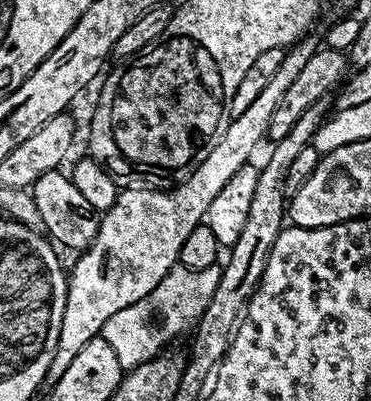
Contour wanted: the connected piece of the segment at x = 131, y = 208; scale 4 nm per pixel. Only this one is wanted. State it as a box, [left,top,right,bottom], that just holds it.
[46,36,319,383]

